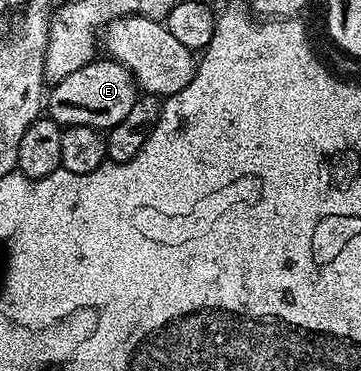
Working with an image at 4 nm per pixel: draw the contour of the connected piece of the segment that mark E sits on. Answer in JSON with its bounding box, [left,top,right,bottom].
[46,58,138,130]

